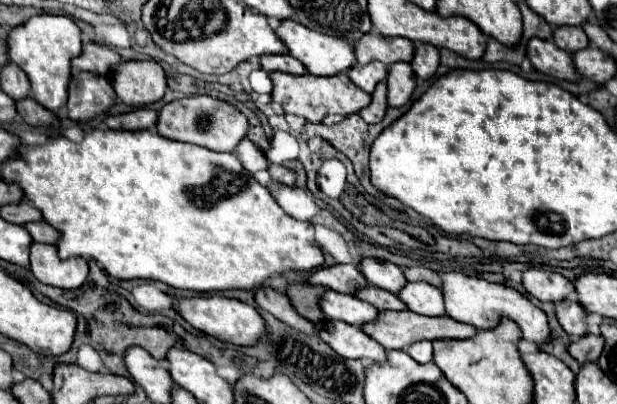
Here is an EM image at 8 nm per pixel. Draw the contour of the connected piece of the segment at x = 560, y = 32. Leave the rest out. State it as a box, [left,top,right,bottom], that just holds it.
[552,25,590,51]

